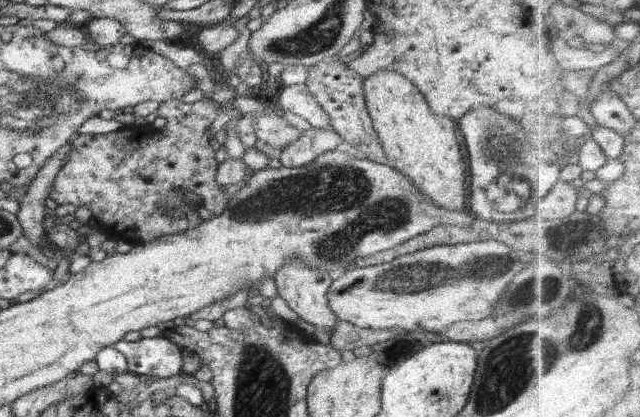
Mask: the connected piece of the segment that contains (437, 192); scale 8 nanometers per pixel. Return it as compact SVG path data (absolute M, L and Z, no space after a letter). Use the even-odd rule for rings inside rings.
M395 70L364 77L362 89L389 166L409 178L433 204L451 210L469 210L465 203L467 164L457 138L457 124L447 116L435 114L415 84Z

